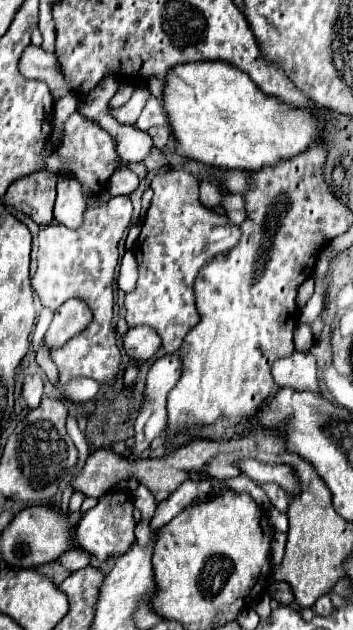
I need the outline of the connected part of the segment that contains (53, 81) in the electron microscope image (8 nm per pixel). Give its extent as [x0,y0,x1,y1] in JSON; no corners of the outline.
[18,44,70,98]

